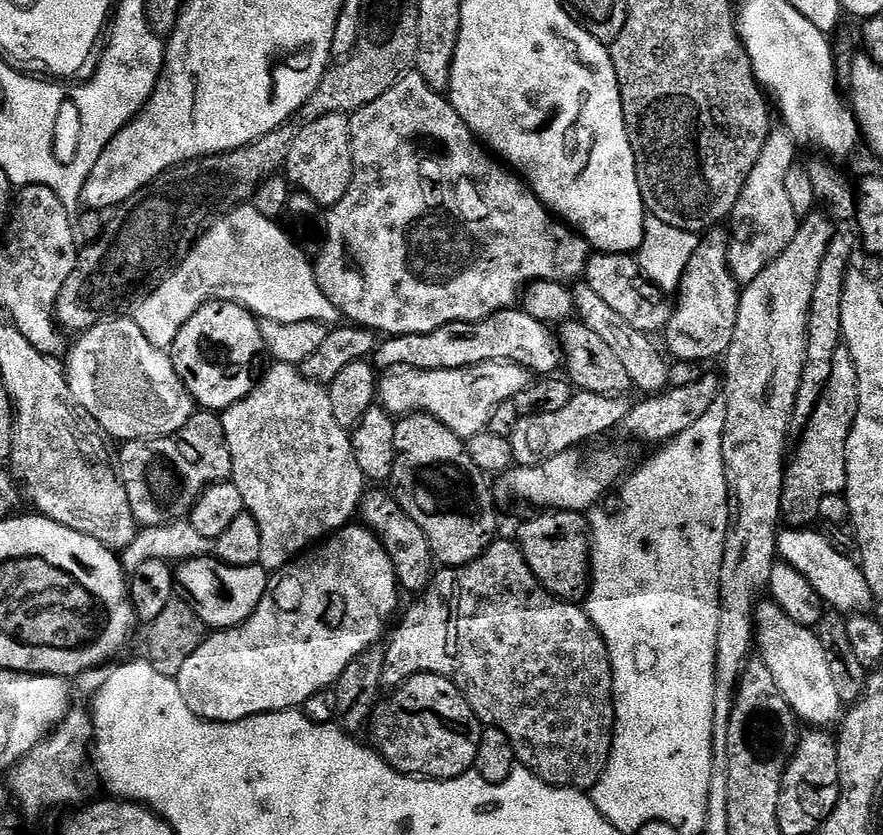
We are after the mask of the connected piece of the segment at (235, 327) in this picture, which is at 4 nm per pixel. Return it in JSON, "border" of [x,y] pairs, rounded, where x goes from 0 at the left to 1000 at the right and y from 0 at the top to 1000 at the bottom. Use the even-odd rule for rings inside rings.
{"border":[[[241,359],[239,364],[230,364],[202,395],[193,418],[193,435],[214,475],[221,483],[223,479],[228,490],[249,496],[285,471],[285,440],[294,431],[293,422],[299,420],[299,404],[291,380],[271,364]]]}

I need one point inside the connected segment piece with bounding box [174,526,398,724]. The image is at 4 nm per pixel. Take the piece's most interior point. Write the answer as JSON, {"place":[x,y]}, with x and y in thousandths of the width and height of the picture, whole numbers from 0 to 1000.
{"place":[371,727]}

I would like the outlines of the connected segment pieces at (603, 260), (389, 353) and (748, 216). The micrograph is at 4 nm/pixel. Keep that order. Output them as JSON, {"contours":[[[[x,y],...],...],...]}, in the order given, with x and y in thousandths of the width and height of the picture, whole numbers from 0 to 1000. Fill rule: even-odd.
{"contours":[[[[704,302],[667,305],[659,322],[659,331],[660,334],[666,334],[667,347],[694,374],[692,377],[708,394],[733,400],[751,399],[752,392],[757,389],[758,365],[746,364],[729,351],[730,337],[721,313],[715,305]]],[[[583,368],[572,369],[570,374],[561,374],[555,381],[541,386],[519,386],[506,388],[482,400],[464,400],[463,402],[444,402],[429,413],[424,422],[424,436],[427,442],[475,441],[477,443],[501,443],[502,441],[531,441],[538,436],[584,436],[599,448],[612,453],[626,449],[629,441],[636,436],[636,423],[633,411],[622,389],[606,383],[600,376]]],[[[871,157],[827,260],[829,293],[824,297],[822,320],[835,333],[851,333],[867,323],[867,319],[901,284],[904,262],[892,231],[892,210],[897,206],[904,174],[891,157],[882,157]]]]}

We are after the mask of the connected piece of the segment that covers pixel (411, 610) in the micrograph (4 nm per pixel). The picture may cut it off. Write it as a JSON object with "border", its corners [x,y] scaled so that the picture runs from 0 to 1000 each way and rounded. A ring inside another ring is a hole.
{"border":[[[506,679],[498,684],[490,689],[481,707],[470,715],[471,721],[463,726],[450,747],[442,771],[433,781],[430,810],[435,819],[454,819],[475,806],[489,806],[505,811],[525,835],[525,819],[516,814],[516,810],[525,810],[525,805],[498,806],[498,800],[494,800],[494,790],[503,790],[503,786],[507,786],[507,781],[503,781],[503,776],[507,776],[503,757],[512,752],[512,738],[516,738],[516,733],[512,733],[512,723],[516,723],[516,719],[521,719],[521,709],[525,709],[525,680]],[[503,723],[507,723],[507,728],[503,728]],[[503,743],[507,743],[507,747],[503,747]]]}

